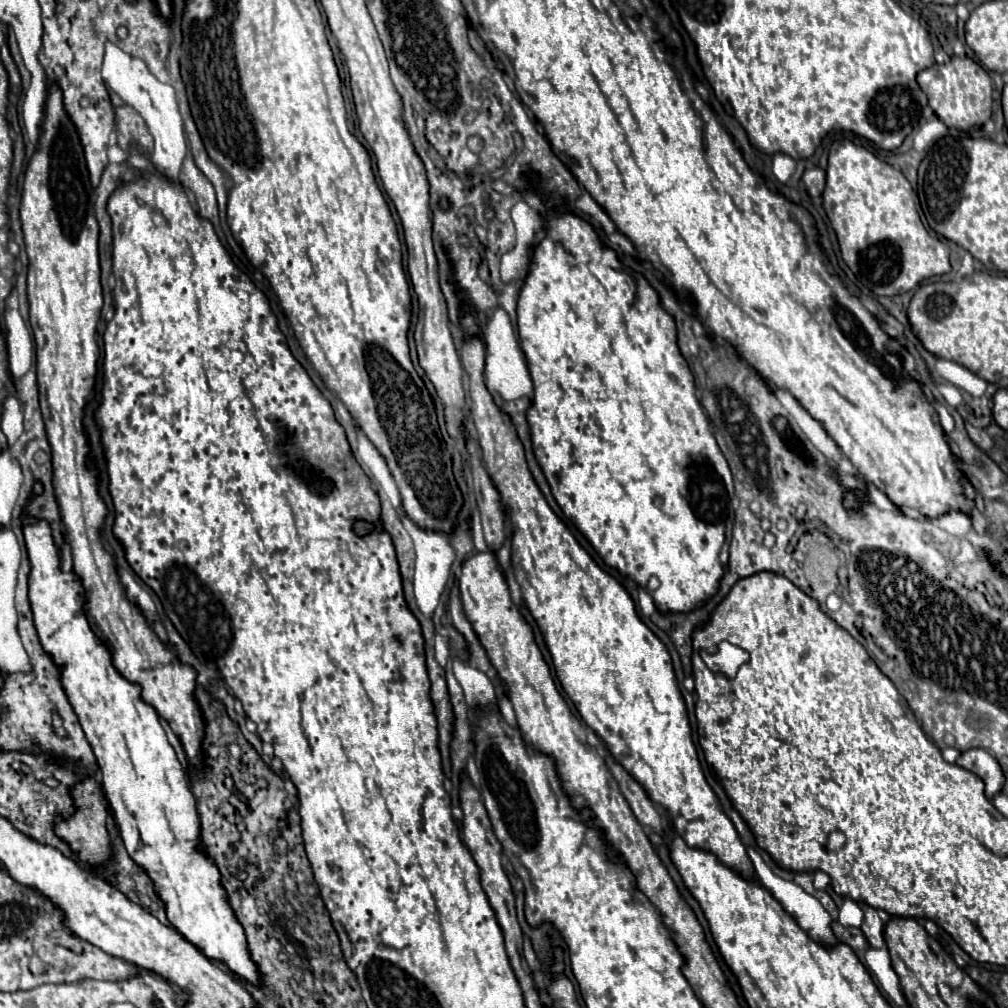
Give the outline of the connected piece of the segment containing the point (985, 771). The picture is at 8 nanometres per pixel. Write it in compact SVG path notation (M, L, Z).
M971 748L963 752L957 758L957 766L977 774L985 782L985 796L989 800L1001 790L1001 784L1005 784L1005 776L1001 772L999 762L983 748Z

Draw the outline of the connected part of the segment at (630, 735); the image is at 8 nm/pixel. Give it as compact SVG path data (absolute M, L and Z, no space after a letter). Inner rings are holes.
M469 338L463 342L463 364L469 374L469 394L471 394L471 416L477 428L477 440L481 444L481 458L485 460L485 468L491 474L497 490L501 492L503 504L511 508L511 564L515 572L515 580L521 586L523 600L533 614L545 646L551 654L555 674L579 710L585 724L603 740L605 748L611 756L631 774L631 778L641 784L651 798L651 802L659 804L665 814L673 822L673 830L685 840L689 848L699 848L717 856L721 864L735 870L743 878L755 878L753 862L747 856L747 848L741 842L735 826L723 814L717 796L705 782L697 750L691 740L691 728L687 720L685 702L681 690L677 686L677 678L673 672L671 656L661 640L639 620L635 604L625 588L603 572L593 558L577 544L569 528L555 516L549 508L547 500L541 496L537 484L533 484L533 476L529 476L529 468L525 462L523 446L517 438L517 432L507 414L503 414L489 396L483 380L485 366L485 344L479 338Z

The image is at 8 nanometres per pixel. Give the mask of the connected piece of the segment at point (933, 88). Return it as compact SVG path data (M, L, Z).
M953 56L947 64L933 64L931 68L921 70L917 74L917 82L921 90L927 94L929 106L949 128L969 130L973 126L983 126L983 122L991 118L993 82L989 74L967 56L965 58Z

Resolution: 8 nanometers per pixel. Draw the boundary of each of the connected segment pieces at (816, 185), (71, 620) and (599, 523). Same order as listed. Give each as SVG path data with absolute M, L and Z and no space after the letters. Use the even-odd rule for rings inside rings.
M811 168L803 174L803 182L807 186L807 192L811 198L819 198L825 188L825 171L821 168Z
M25 524L25 544L31 560L29 602L35 610L33 616L37 622L37 632L45 652L49 652L61 668L61 680L67 698L75 714L79 716L81 728L97 756L101 784L115 814L125 850L151 878L155 894L165 902L167 920L183 936L183 940L193 944L207 960L223 962L223 966L229 972L237 974L239 980L249 982L253 986L261 986L263 976L251 958L243 926L239 924L229 904L229 896L221 884L217 864L201 848L201 818L197 812L197 802L189 788L189 782L185 780L185 772L177 760L177 754L167 740L167 734L159 722L155 708L141 700L141 688L137 688L137 684L129 684L129 680L125 680L113 668L109 650L97 640L97 636L93 636L85 620L85 612L81 612L81 588L77 588L77 576L65 574L61 570L59 550L53 544L49 524Z
M547 210L545 228L547 228L547 238L535 246L533 262L517 302L517 330L521 338L521 348L527 358L529 374L535 386L535 400L527 410L527 420L531 426L531 438L533 438L533 450L537 462L541 464L545 478L551 486L551 492L557 504L561 506L561 510L565 512L565 516L583 532L583 536L591 542L591 546L607 566L617 568L621 574L635 580L641 588L647 588L649 578L657 576L661 584L657 590L651 592L651 598L659 612L663 614L693 612L715 596L721 578L729 570L729 544L725 544L725 540L727 536L731 536L731 528L735 522L735 514L733 514L735 490L733 490L729 464L711 434L709 420L707 416L703 416L701 404L697 402L693 374L689 372L689 366L685 364L679 352L673 318L657 304L657 294L653 288L635 286L635 278L625 268L621 268L617 254L603 246L603 242L599 240L597 232L591 228L589 222L585 222L575 214L555 214Z

